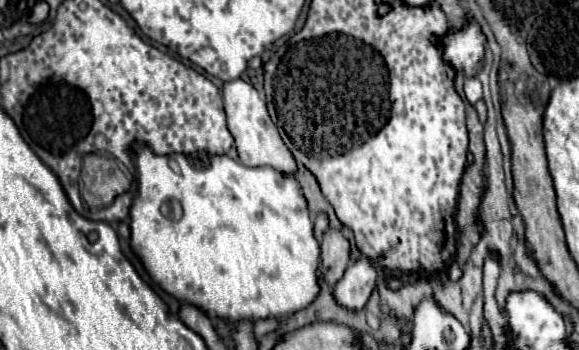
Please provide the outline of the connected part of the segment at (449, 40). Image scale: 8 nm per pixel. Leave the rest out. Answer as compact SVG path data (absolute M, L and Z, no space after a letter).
M471 19L463 29L449 29L443 39L443 57L463 75L477 75L483 65L485 35Z

